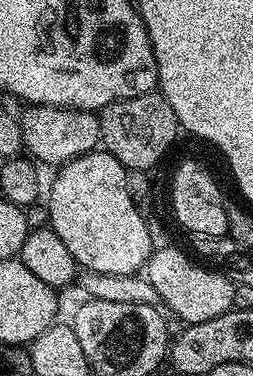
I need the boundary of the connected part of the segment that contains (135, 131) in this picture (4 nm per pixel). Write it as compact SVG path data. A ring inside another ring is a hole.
M159 93L111 102L103 107L98 116L102 148L121 161L129 171L150 172L151 167L157 166L166 157L175 138L181 135L179 118L173 113L169 101Z

